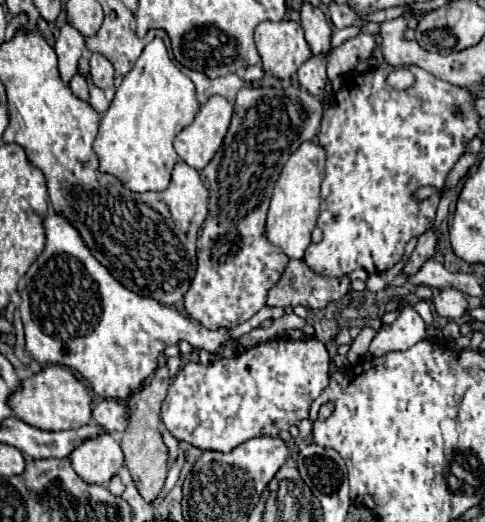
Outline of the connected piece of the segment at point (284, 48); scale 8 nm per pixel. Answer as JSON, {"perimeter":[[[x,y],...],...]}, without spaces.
{"perimeter":[[[262,22],[256,28],[256,46],[266,74],[280,80],[294,78],[298,68],[312,56],[298,22]]]}

